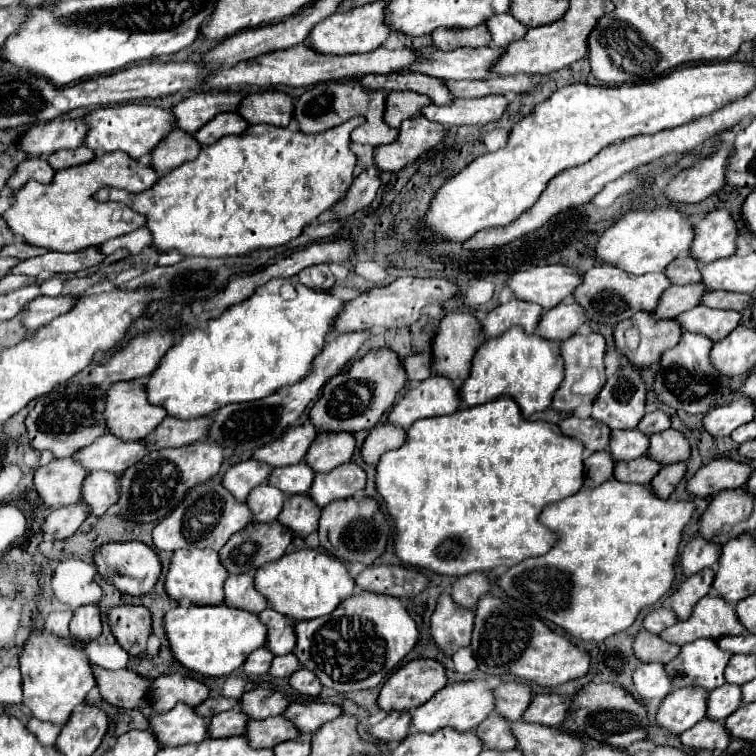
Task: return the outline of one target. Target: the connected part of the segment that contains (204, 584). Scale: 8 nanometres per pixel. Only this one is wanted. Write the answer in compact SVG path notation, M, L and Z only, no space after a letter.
M176 550L164 580L166 594L174 600L188 600L198 606L216 606L224 602L224 580L228 578L224 566L218 562L218 552L212 550Z

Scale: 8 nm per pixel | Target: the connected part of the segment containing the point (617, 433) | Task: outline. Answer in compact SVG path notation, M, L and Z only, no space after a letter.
M638 428L634 430L614 430L610 436L608 452L614 462L630 462L640 458L648 450L648 436L644 436Z

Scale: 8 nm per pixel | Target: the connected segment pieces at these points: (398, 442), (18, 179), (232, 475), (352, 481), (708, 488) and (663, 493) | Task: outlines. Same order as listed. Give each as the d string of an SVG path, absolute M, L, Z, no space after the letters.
M390 424L374 426L360 448L360 456L366 464L376 464L384 452L396 450L398 446L402 446L404 438L406 438L404 428L394 428Z
M28 158L28 160L24 160L24 162L16 168L16 172L14 172L14 176L10 178L8 186L10 186L14 192L18 192L28 180L36 180L36 182L40 182L40 184L50 184L52 178L54 178L54 174L56 174L56 172L50 168L50 164L48 164L46 160L42 160L42 158Z
M246 460L246 462L238 462L232 468L228 468L228 472L222 478L222 486L226 490L230 490L230 494L234 496L234 500L242 502L248 498L250 490L256 488L258 484L264 484L266 478L270 476L270 466L264 466L262 462L254 462L254 460Z
M346 462L328 474L316 474L308 494L320 508L324 508L334 500L354 496L364 488L364 484L366 484L366 472L360 466Z
M712 460L704 464L686 484L686 492L698 498L714 496L722 490L736 490L746 484L750 466L732 460Z
M678 462L678 464L670 464L666 468L662 468L650 482L650 488L652 492L662 498L662 500L668 500L670 494L674 492L674 486L680 482L680 478L684 476L684 468L686 464L684 462Z

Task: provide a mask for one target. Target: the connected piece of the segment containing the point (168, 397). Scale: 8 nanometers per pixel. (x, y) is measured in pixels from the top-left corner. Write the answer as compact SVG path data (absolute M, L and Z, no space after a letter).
M291 278L270 280L258 288L246 302L226 308L218 318L212 318L206 328L188 330L178 344L174 344L160 360L158 368L146 380L146 398L154 406L162 406L168 416L178 420L192 420L210 416L226 404L240 404L266 398L284 386L302 380L312 366L314 356L322 350L334 318L342 302L328 292L306 288Z

